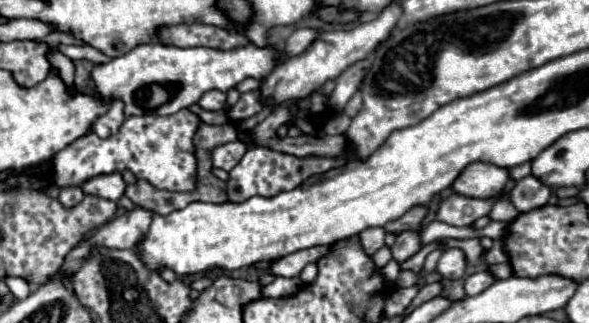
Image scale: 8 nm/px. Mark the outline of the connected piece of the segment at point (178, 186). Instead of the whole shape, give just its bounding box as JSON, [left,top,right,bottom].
[44,108,200,192]

